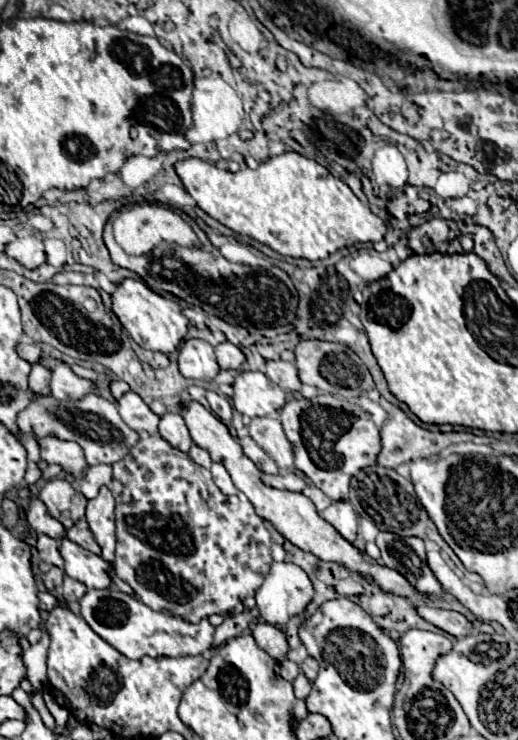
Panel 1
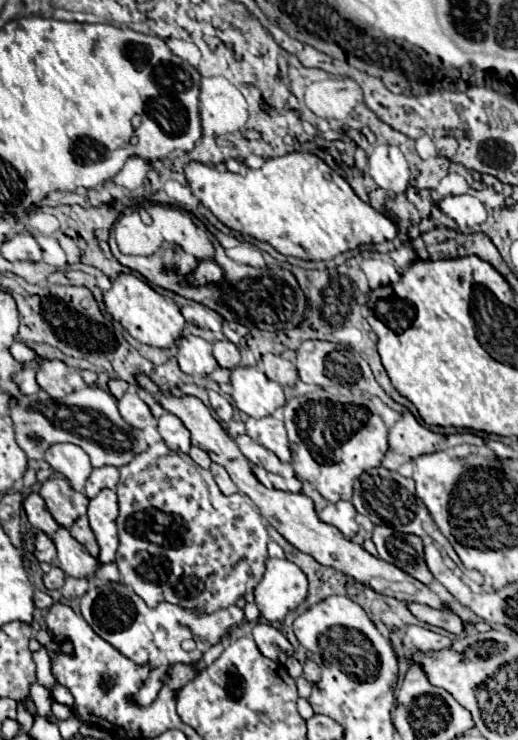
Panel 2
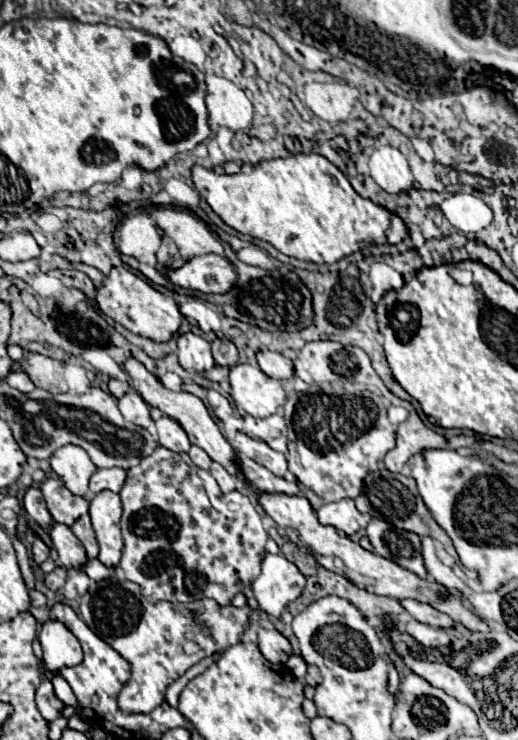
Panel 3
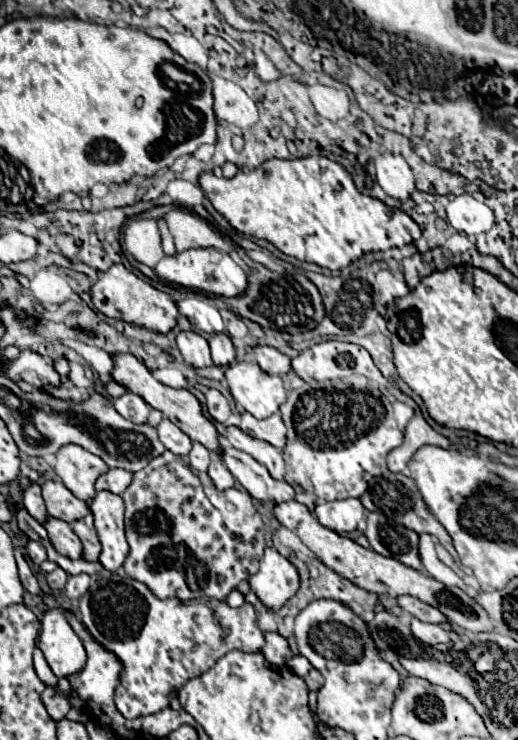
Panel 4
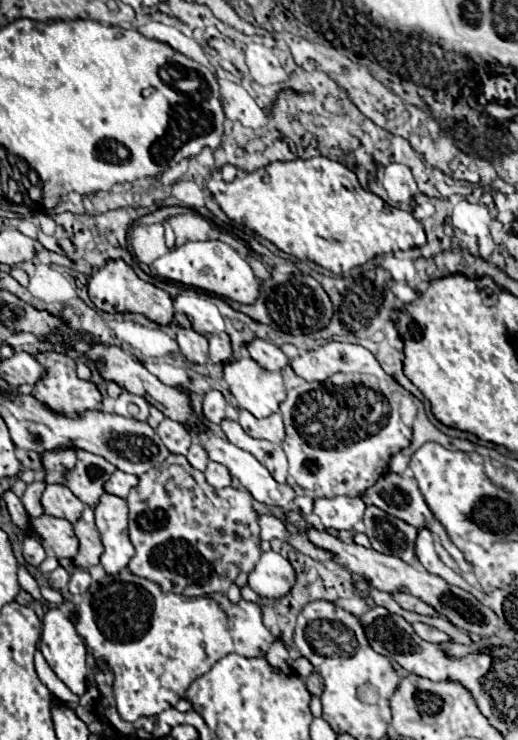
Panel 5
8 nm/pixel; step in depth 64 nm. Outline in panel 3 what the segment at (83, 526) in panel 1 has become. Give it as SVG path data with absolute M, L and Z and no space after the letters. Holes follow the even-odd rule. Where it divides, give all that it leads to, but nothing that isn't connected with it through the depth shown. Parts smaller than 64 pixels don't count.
M84 516L80 520L74 522L72 526L72 532L78 536L78 540L84 544L86 548L86 556L92 560L98 556L98 542L96 542L96 534L94 534L94 528L90 524L90 516Z

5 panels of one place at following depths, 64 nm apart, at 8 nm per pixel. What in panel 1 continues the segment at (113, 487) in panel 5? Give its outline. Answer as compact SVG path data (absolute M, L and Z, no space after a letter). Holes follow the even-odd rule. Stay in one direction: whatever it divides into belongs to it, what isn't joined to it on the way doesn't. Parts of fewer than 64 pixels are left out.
M108 464L90 466L82 484L80 484L80 492L86 498L96 498L98 490L102 486L110 486L110 482L112 482L112 466L108 466Z

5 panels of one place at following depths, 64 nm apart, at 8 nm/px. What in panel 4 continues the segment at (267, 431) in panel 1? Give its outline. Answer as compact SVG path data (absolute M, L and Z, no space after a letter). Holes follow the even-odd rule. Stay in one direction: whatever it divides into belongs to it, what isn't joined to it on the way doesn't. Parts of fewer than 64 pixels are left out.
M242 412L240 428L246 434L250 434L252 438L266 440L266 442L270 442L276 448L284 448L284 444L286 444L286 428L284 428L284 422L282 422L280 414L272 414L270 418L258 420L252 414Z

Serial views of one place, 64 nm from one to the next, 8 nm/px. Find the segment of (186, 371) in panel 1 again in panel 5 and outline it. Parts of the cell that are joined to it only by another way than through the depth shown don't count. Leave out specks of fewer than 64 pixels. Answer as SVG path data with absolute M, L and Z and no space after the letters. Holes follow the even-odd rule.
M180 328L176 334L176 342L182 354L186 356L186 360L196 362L196 364L204 364L208 360L208 340L196 330Z

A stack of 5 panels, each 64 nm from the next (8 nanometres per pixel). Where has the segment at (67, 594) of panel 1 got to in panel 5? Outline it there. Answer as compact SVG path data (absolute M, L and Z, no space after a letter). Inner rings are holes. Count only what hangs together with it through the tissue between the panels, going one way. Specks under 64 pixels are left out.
M82 568L72 570L72 574L70 574L70 592L72 594L82 594L82 592L88 590L90 582L92 582L92 578L90 578L88 570L82 570Z

